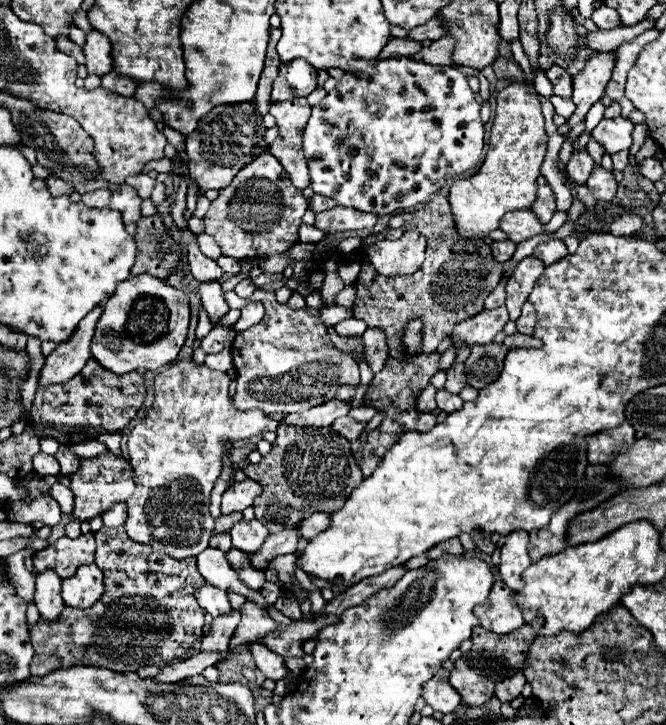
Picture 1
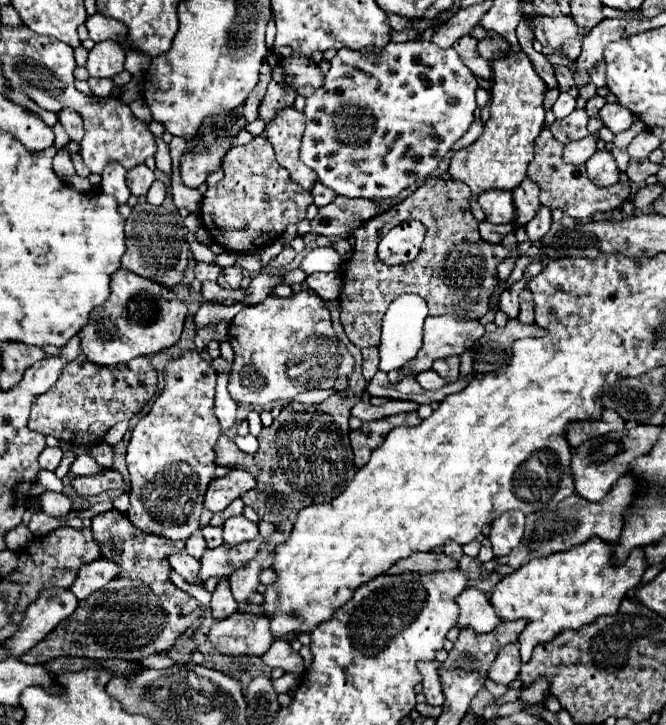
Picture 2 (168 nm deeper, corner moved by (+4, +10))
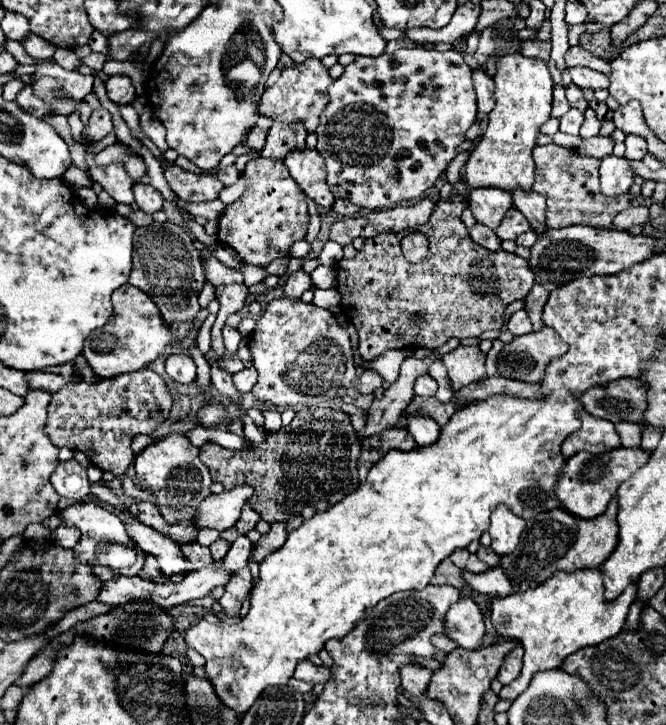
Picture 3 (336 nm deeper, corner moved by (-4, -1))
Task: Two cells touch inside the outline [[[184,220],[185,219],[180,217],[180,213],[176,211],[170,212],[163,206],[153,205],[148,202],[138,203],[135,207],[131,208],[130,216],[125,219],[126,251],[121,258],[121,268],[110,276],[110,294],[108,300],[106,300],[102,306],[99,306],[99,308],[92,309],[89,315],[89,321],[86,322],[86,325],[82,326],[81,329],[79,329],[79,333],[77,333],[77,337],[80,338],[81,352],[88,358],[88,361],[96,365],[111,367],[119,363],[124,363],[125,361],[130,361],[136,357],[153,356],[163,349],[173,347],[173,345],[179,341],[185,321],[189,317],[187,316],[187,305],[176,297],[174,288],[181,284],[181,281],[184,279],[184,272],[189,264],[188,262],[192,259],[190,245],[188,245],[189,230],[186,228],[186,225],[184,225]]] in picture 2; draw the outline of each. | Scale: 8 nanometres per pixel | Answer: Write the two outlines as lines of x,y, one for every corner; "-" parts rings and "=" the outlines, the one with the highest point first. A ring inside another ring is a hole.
148,202
132,207
130,216
125,219
126,251
121,258
121,268
164,285
167,289
180,285
188,262
192,259
188,245
189,230
184,225
184,220
180,213
170,212
163,206
=
120,268
110,276
108,300
99,308
92,309
89,321
77,333
77,337
80,338
81,352
93,364
108,367
136,357
153,356
163,349
173,347
179,341
185,321
189,318
186,306
176,297
174,289
167,289
164,285
156,284
149,279
140,277
137,273

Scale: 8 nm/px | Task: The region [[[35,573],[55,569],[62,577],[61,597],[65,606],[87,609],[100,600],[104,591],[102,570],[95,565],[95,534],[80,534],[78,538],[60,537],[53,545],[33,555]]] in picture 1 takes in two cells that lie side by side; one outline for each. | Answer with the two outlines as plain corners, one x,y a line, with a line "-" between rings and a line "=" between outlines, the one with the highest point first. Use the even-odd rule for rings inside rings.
80,534
78,538
60,537
53,545
42,548
33,555
35,573
55,569
67,579
83,565
95,564
95,534
=
95,564
83,565
74,575
63,579
61,583
61,597
65,606
87,609
100,600
104,591
102,570

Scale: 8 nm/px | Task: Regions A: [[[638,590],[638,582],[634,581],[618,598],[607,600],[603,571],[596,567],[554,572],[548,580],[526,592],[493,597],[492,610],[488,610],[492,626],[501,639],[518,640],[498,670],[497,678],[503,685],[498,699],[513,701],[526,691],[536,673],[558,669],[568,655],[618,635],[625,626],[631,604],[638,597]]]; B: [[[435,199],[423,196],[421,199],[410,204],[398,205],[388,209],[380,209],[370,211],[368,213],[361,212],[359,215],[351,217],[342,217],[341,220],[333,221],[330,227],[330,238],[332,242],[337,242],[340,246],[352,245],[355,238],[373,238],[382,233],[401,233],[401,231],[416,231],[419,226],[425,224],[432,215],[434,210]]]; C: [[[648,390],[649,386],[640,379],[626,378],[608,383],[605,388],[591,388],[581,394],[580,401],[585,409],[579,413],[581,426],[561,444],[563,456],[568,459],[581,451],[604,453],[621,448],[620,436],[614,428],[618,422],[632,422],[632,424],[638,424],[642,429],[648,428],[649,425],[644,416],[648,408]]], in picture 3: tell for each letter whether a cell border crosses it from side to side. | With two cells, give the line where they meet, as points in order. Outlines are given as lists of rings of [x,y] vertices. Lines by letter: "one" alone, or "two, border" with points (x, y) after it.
A: two, border (518, 643), (523, 650), (521, 672), (503, 686)
B: one
C: two, border (585, 411), (597, 417), (608, 419), (614, 424)

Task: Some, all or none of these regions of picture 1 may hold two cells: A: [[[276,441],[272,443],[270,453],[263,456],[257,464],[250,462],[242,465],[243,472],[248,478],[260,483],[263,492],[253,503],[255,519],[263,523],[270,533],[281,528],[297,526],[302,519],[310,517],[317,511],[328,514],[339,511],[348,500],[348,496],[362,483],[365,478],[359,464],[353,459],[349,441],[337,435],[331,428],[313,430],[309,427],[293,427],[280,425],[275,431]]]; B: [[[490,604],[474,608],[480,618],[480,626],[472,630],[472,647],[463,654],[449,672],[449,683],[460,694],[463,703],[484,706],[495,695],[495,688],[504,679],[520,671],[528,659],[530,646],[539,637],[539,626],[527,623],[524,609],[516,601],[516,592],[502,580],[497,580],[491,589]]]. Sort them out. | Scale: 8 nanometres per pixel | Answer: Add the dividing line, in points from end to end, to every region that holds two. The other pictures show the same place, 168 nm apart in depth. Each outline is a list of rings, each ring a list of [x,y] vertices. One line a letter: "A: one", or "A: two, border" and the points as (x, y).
A: one
B: two, border (525, 624), (503, 634), (480, 626)

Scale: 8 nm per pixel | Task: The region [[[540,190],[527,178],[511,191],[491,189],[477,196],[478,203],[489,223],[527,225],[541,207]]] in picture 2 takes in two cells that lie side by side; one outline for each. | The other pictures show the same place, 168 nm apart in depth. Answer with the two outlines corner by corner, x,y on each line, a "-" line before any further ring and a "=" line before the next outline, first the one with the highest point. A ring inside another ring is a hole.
527,178
516,189
512,190
511,194
515,211
513,224
515,226
527,225
535,217
537,209
541,207
539,193
539,188
=
491,189
480,193
477,200
489,223
499,225
513,223
515,220
511,191

